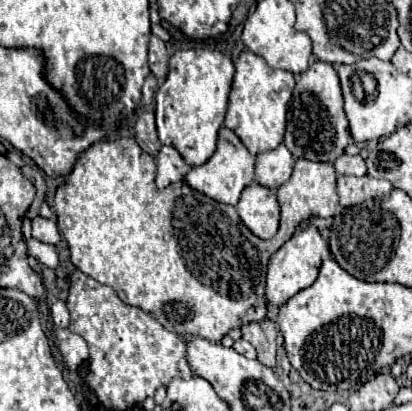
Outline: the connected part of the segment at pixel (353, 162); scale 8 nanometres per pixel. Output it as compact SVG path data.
M342 154L336 162L336 172L338 174L352 174L352 176L364 176L366 174L366 162L364 158L358 154L358 156L348 156L348 154Z

